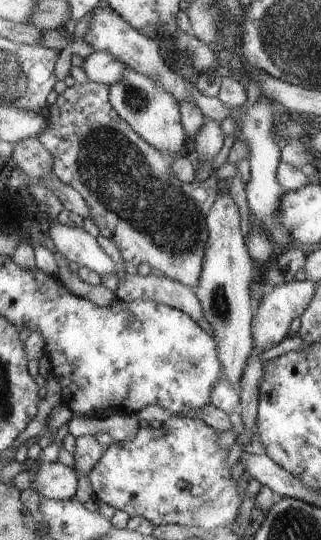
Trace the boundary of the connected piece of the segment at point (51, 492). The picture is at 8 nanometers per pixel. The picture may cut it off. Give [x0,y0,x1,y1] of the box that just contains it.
[27,443,81,500]

